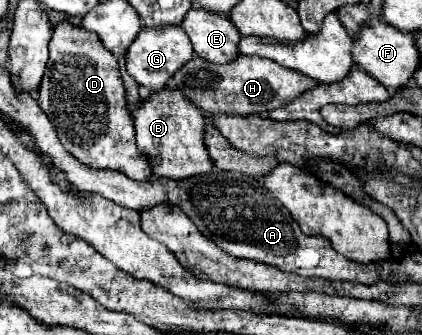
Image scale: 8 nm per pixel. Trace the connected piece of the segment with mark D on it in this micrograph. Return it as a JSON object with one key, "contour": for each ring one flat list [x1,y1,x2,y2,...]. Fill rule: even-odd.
{"contour":[[70,18,58,20,48,48,50,60,40,84,38,104,56,128,64,148,92,168,118,170,132,180,150,180,152,170,136,148,134,120,126,104,126,92,114,54,104,48,100,36]]}

